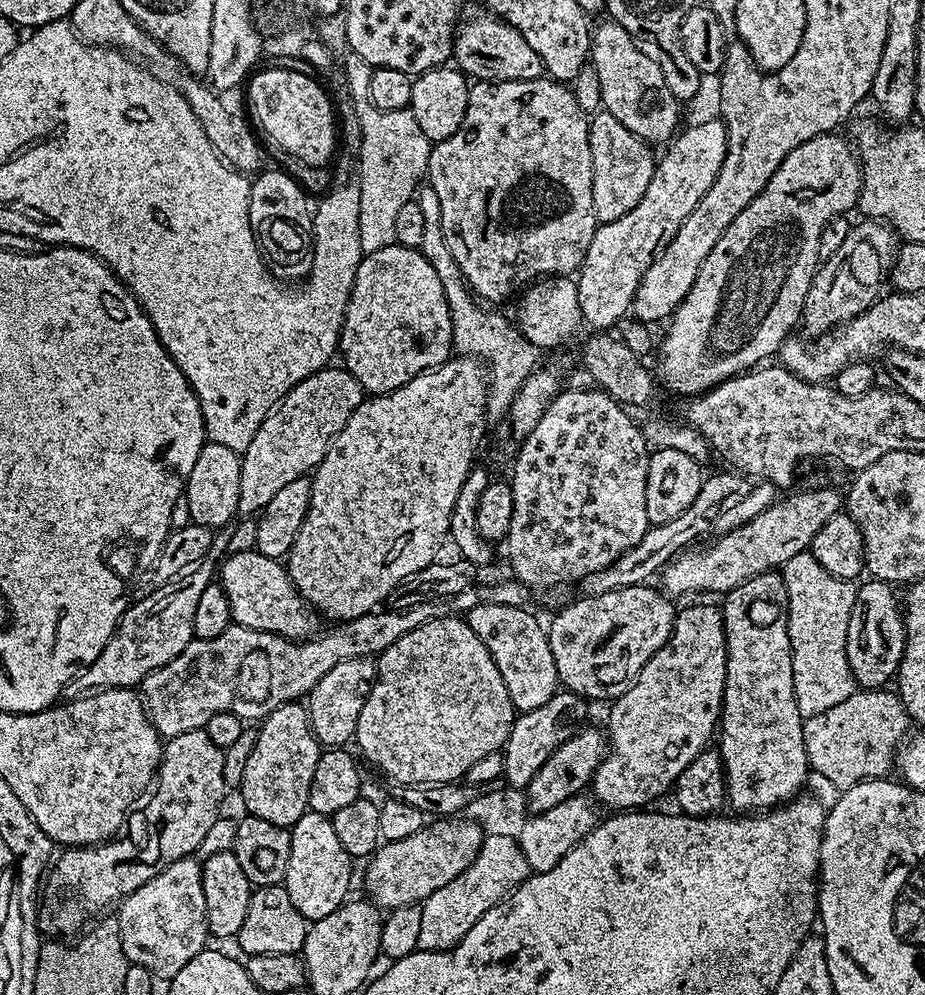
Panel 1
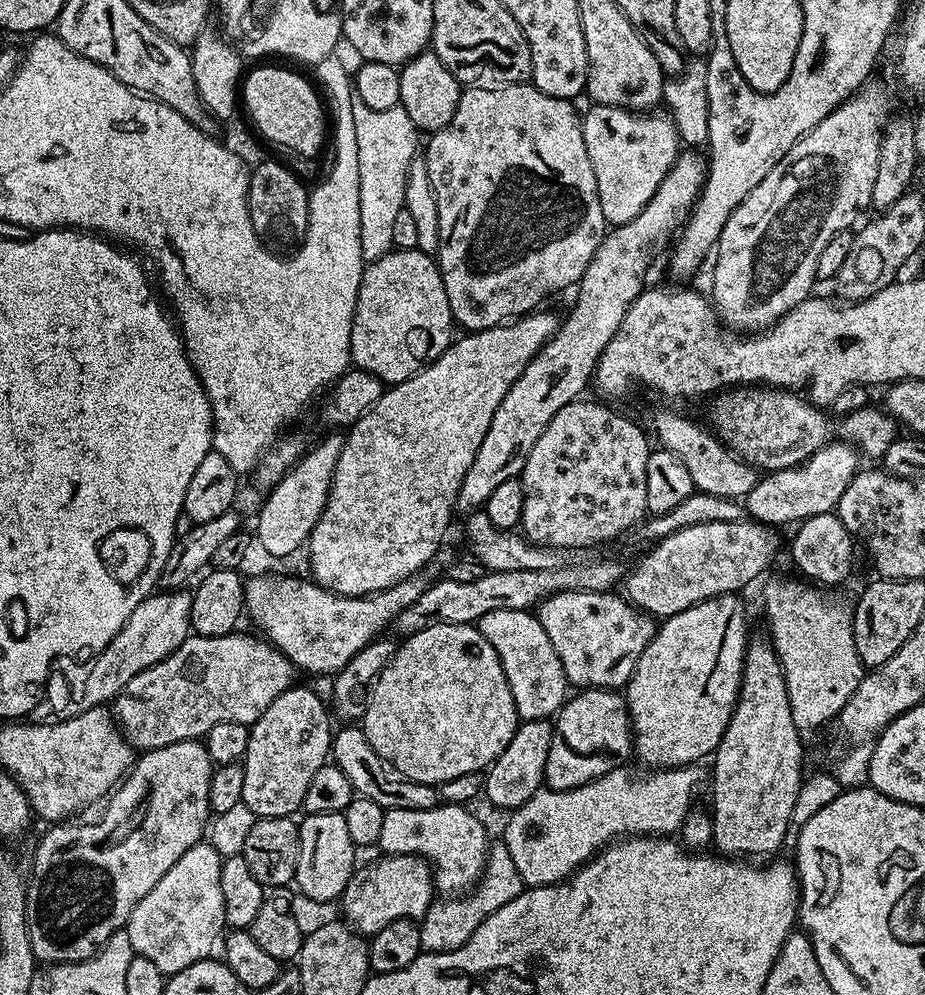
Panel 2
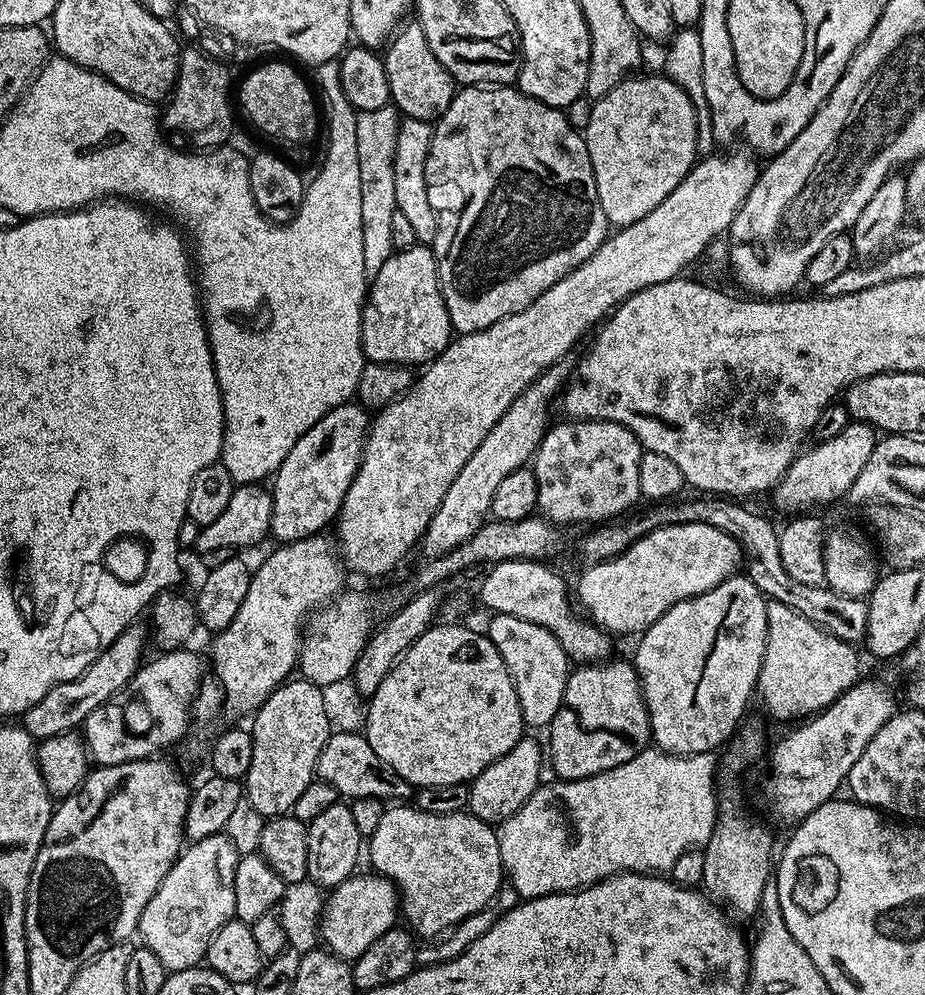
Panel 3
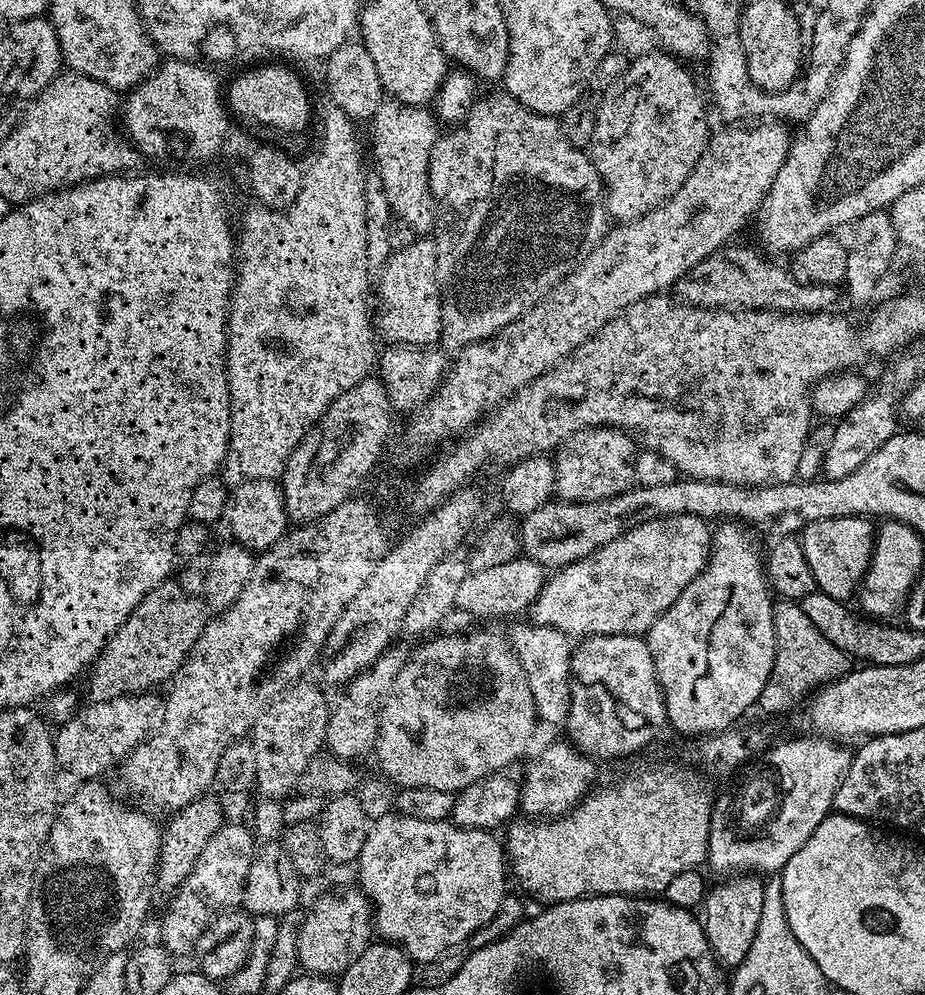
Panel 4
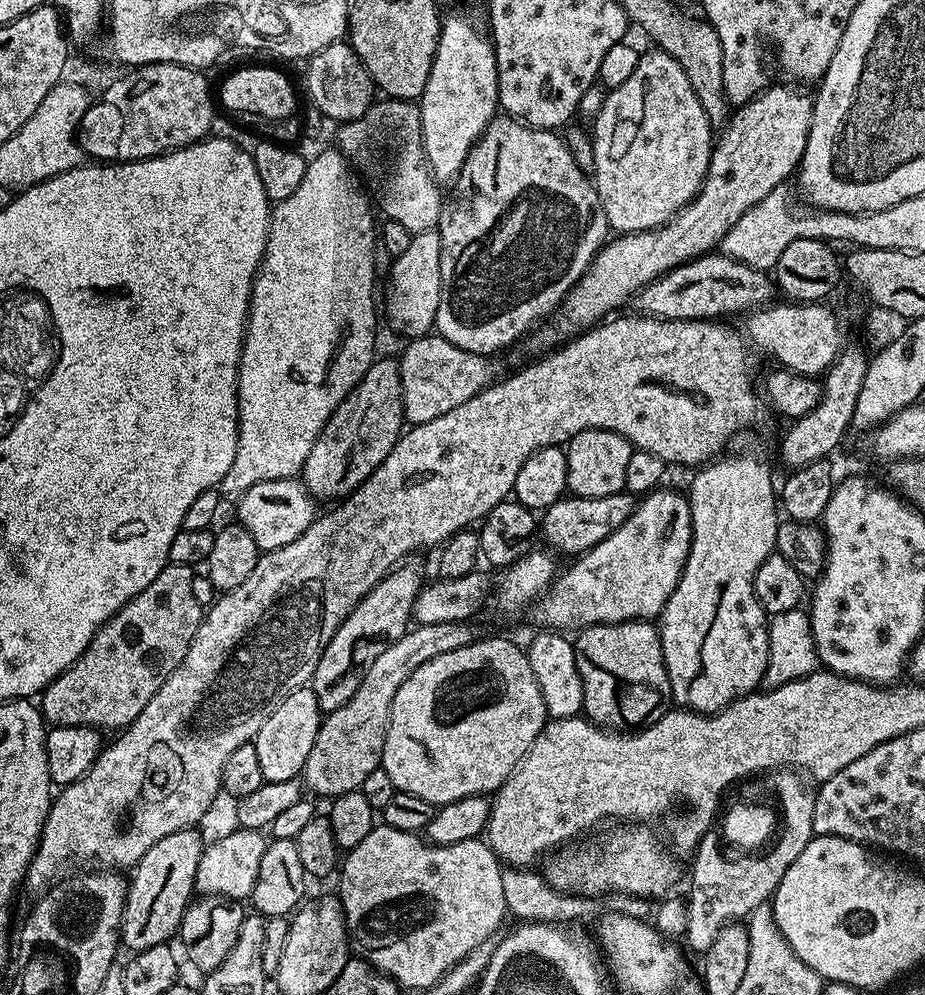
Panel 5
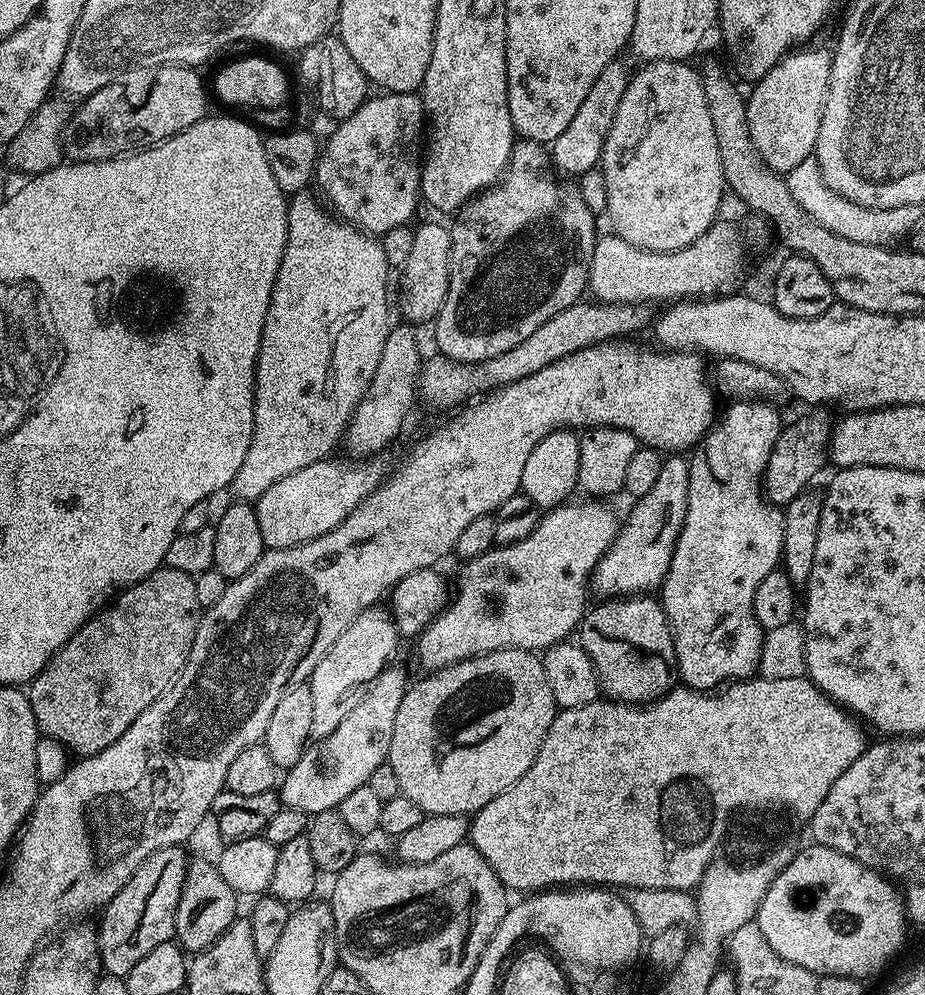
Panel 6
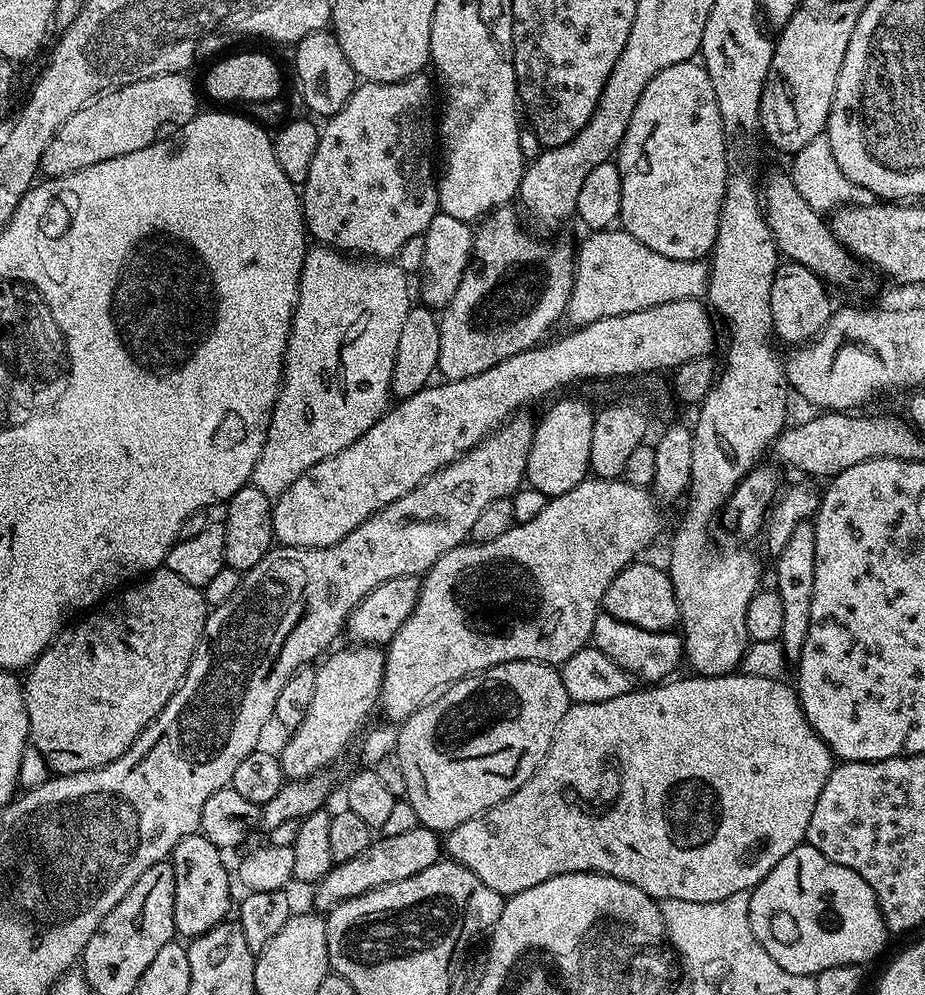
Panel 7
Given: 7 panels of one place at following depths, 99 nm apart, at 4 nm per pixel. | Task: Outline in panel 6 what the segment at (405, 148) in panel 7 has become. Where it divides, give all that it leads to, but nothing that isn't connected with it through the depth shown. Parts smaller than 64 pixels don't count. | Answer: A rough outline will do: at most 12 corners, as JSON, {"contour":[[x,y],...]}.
{"contour":[[384,92],[335,125],[315,187],[369,234],[411,221],[424,102]]}

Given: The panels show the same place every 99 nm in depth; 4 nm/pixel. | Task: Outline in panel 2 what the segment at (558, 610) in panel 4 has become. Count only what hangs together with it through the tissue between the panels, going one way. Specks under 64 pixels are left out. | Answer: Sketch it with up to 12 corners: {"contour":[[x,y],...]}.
{"contour":[[751,518],[657,540],[622,581],[667,618],[739,593],[776,556]]}

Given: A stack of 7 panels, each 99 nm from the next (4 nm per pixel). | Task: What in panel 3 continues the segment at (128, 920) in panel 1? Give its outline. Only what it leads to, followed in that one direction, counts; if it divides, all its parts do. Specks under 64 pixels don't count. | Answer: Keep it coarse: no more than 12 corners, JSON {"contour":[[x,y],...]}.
{"contour":[[189,843],[138,936],[169,973],[197,967],[235,917],[240,858]]}

